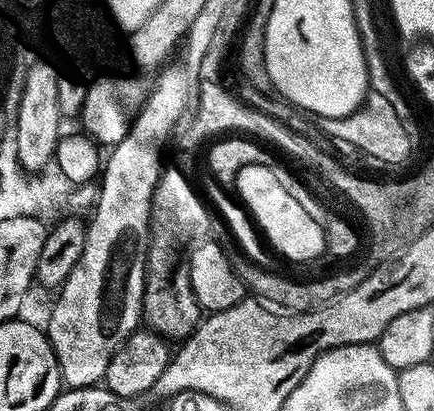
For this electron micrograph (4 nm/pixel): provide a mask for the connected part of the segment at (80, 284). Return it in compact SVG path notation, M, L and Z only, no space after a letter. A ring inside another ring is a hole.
M194 32L176 60L160 74L162 77L157 86L152 86L149 99L137 114L127 139L116 145L110 152L113 154L109 162L104 162L101 193L99 189L92 214L93 225L91 221L92 232L96 235L90 236L83 259L79 259L75 271L60 290L61 298L47 324L48 339L57 352L61 375L69 389L100 386L107 375L107 367L111 367L111 359L142 328L145 260L153 207L149 189L155 192L160 182L163 172L161 156L165 153L169 136L184 119L189 104L198 98L203 83L200 67L209 47L201 40L202 37Z

